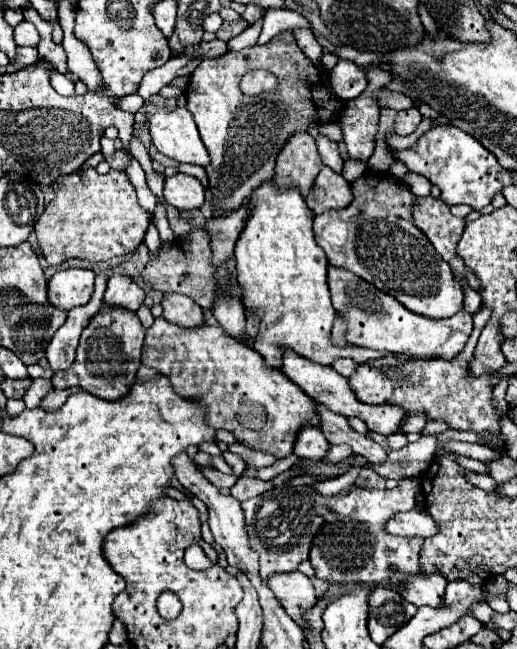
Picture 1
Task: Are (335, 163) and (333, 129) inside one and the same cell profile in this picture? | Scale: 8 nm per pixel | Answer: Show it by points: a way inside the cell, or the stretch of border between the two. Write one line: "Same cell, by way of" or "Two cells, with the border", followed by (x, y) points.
Two cells, with the border (320, 135), (324, 135), (326, 138), (329, 138), (332, 142), (337, 143)

